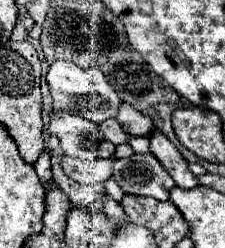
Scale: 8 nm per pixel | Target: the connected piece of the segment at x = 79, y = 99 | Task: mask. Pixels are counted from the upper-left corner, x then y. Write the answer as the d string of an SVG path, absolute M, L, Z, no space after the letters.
M56 61L50 65L46 81L52 91L52 107L60 111L68 111L72 115L84 115L86 119L94 123L102 123L106 119L114 119L118 113L118 107L122 105L122 99L118 93L108 85L104 73L98 67L82 69L78 65L72 65L68 61Z

